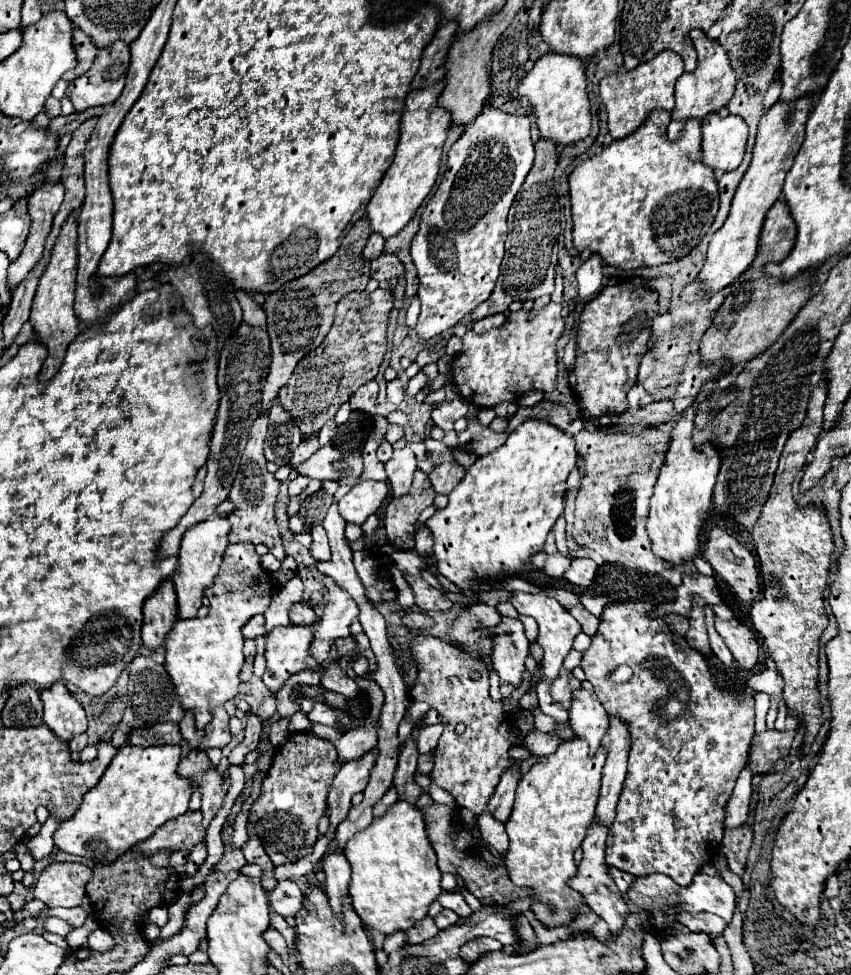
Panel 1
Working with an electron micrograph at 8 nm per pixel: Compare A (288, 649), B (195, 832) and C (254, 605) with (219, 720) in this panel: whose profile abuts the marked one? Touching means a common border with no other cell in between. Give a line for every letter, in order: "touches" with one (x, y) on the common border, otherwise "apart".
A: apart
B: apart
C: touches (212, 716)

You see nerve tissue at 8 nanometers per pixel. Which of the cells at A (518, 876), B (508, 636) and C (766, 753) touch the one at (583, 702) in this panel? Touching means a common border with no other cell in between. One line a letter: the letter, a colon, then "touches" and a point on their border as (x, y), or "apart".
A: touches (588, 745)
B: apart
C: apart

